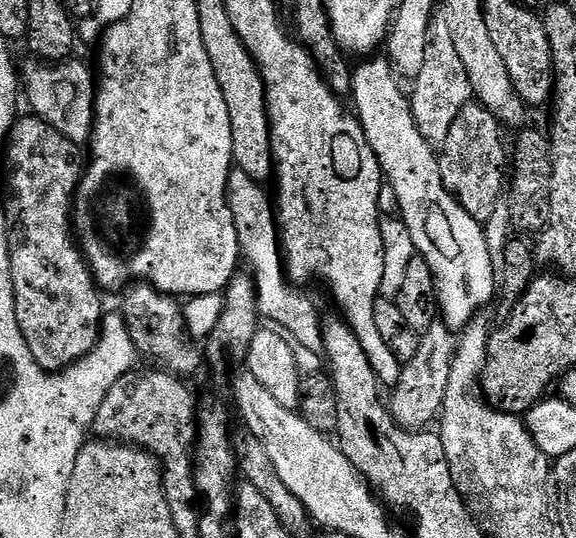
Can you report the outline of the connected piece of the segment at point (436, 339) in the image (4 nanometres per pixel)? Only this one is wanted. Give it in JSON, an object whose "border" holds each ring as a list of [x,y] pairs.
{"border":[[[437,320],[422,335],[417,348],[417,356],[413,360],[402,363],[403,371],[399,383],[390,391],[389,409],[396,426],[403,430],[423,432],[427,426],[436,421],[443,412],[445,404],[445,388],[449,388],[449,372],[451,361],[455,355],[456,339],[446,322]]]}

